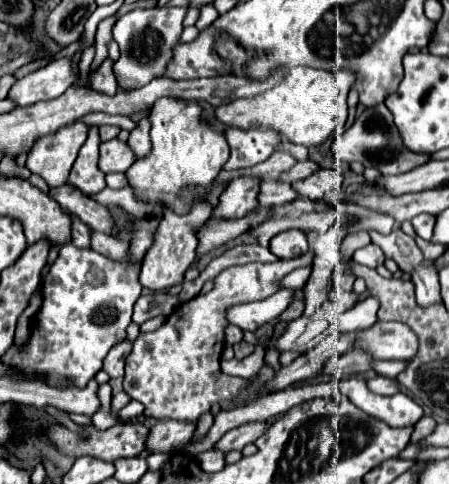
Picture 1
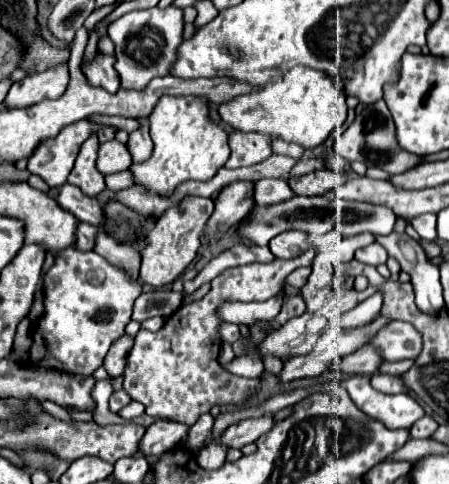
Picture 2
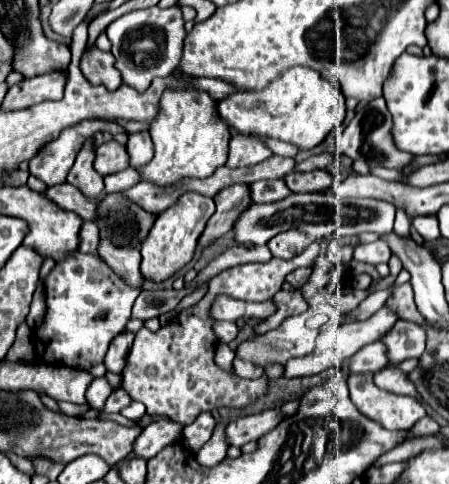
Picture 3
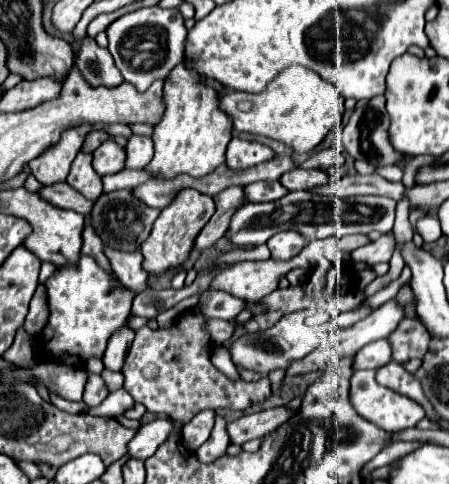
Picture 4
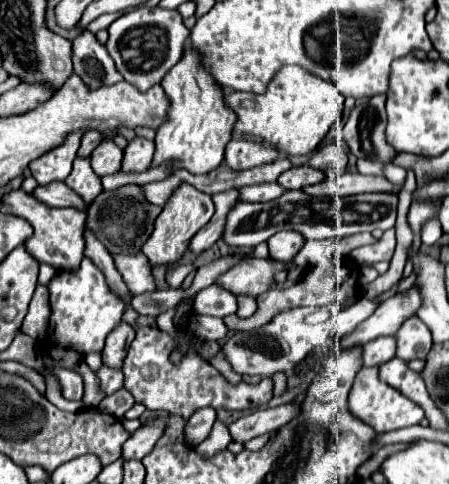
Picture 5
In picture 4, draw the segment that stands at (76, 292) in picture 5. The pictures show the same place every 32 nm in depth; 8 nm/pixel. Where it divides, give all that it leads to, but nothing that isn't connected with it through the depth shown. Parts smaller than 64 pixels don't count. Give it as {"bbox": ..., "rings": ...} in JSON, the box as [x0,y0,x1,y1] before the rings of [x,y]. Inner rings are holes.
{"bbox":[42,256,136,362],"rings":[[[82,256],[76,268],[58,268],[46,282],[50,318],[42,332],[42,346],[48,354],[76,354],[82,362],[90,356],[104,354],[108,336],[126,324],[132,298],[136,296],[128,288],[118,288],[110,276],[90,258]]]}

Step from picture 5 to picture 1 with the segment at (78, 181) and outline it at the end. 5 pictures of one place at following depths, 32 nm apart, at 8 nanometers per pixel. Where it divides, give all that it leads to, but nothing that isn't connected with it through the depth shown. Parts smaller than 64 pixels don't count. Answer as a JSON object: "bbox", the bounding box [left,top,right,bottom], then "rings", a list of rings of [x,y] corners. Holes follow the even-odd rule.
{"bbox":[68,126,106,196],"rings":[[[92,126],[92,132],[88,132],[88,140],[80,148],[80,154],[68,178],[68,182],[80,188],[86,196],[94,196],[106,188],[104,174],[98,170],[98,146],[100,146],[98,128]]]}

